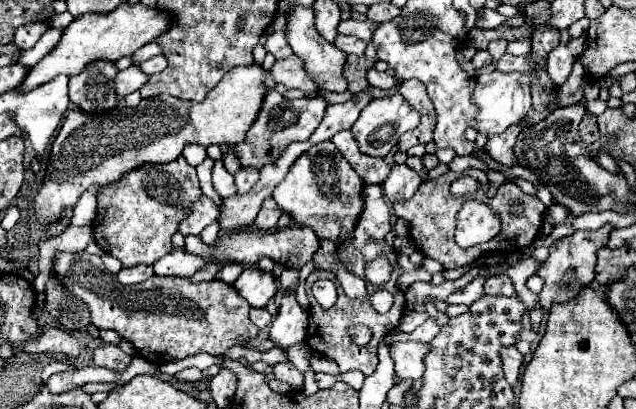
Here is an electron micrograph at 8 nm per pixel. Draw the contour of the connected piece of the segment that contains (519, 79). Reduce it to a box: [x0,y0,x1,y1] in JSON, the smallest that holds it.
[472,63,542,135]

